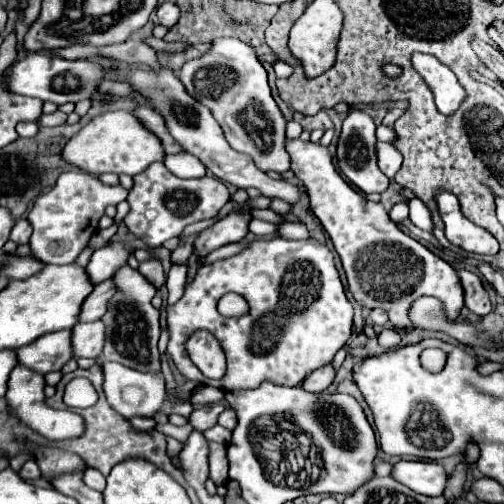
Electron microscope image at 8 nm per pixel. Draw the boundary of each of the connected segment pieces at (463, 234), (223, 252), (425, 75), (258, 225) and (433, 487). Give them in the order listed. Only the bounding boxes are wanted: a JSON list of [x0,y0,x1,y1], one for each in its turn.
[[435,189,498,255],[199,242,247,265],[411,52,465,114],[249,218,277,238],[391,460,447,496]]

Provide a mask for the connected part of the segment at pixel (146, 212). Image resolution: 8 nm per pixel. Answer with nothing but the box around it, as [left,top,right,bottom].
[123,162,231,248]

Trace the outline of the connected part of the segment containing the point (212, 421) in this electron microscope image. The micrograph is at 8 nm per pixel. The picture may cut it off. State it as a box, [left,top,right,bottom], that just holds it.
[189,404,225,432]

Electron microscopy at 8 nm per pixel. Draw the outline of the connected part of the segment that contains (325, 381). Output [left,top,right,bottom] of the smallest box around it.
[301,364,335,394]

